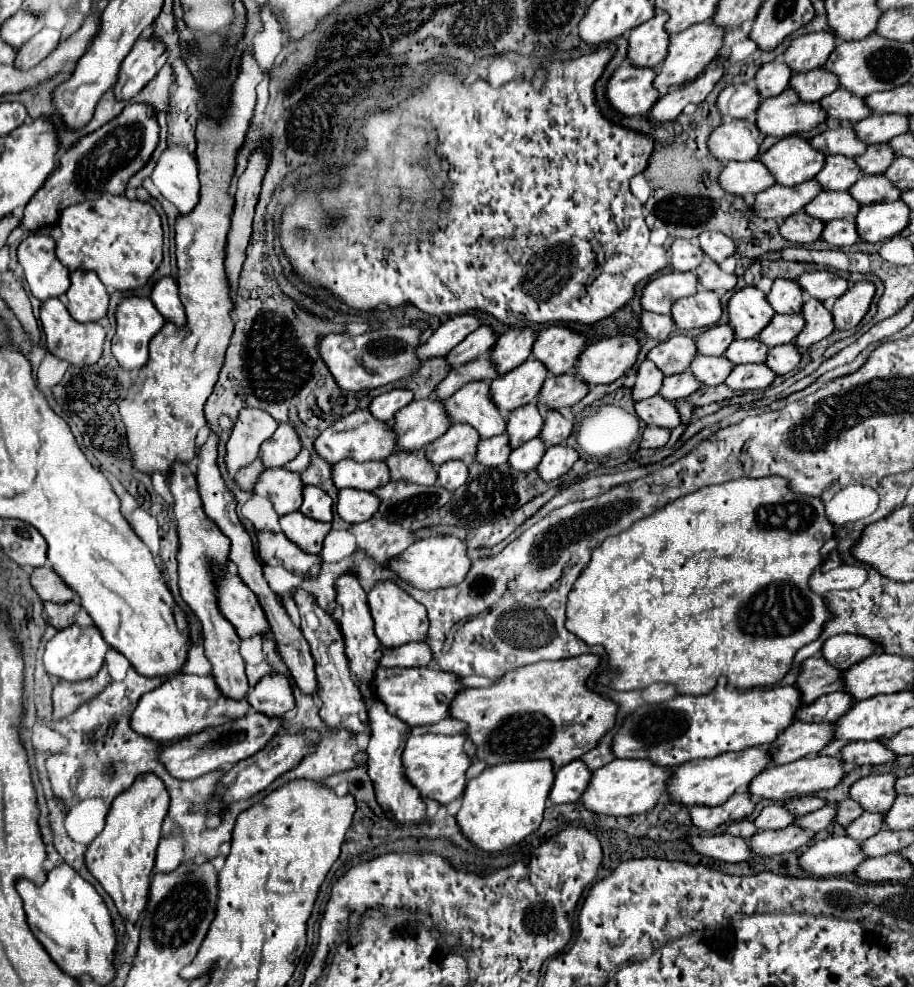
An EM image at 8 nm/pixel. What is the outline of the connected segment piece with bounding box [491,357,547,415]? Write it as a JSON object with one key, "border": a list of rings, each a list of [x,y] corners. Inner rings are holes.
{"border":[[[529,357],[523,365],[515,367],[511,373],[505,373],[503,377],[491,381],[491,399],[505,415],[511,409],[537,401],[545,377],[547,369],[543,369],[543,365],[535,361],[535,357]]]}

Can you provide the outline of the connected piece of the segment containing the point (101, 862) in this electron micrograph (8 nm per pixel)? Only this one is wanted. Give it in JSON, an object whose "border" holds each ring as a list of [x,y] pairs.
{"border":[[[155,775],[139,777],[131,785],[131,789],[127,789],[113,801],[103,831],[85,851],[85,863],[89,873],[109,893],[123,921],[137,923],[141,913],[145,911],[155,849],[161,839],[161,823],[167,817],[167,809],[169,795],[163,781]]]}

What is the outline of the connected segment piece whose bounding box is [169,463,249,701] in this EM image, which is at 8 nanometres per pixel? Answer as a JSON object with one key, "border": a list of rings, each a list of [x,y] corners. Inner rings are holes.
{"border":[[[175,463],[169,477],[169,489],[175,497],[175,515],[179,521],[179,589],[183,601],[189,605],[189,609],[199,617],[203,627],[203,647],[205,657],[209,659],[213,667],[213,677],[219,687],[219,691],[225,697],[231,697],[235,701],[243,701],[249,693],[249,683],[245,675],[245,661],[239,655],[239,637],[235,633],[235,627],[221,615],[217,607],[215,597],[215,583],[211,565],[219,563],[225,565],[227,551],[229,551],[229,539],[219,531],[219,527],[205,515],[201,507],[201,497],[197,491],[197,479],[189,465]]]}

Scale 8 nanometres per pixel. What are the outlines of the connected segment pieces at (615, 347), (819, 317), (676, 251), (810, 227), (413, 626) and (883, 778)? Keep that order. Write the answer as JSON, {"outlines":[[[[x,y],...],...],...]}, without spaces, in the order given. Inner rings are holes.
{"outlines":[[[[633,335],[601,339],[581,353],[577,377],[589,385],[613,383],[635,365],[639,351],[641,345]]],[[[809,297],[803,305],[805,315],[805,329],[797,337],[797,345],[801,349],[809,349],[813,343],[819,343],[821,339],[829,337],[835,331],[835,323],[831,321],[831,311],[823,305],[823,301],[815,301]]],[[[675,239],[671,245],[671,267],[675,271],[695,271],[705,253],[699,249],[695,241],[689,239]]],[[[799,211],[791,217],[787,217],[781,223],[779,231],[791,243],[813,243],[813,241],[821,239],[823,225],[825,225],[823,221],[815,221],[813,217],[807,217],[807,213]]],[[[383,579],[373,585],[373,589],[367,593],[369,595],[369,609],[371,617],[375,621],[375,635],[385,647],[399,647],[409,641],[423,641],[427,635],[427,611],[423,605],[419,605],[405,589],[401,589],[395,581]]],[[[891,773],[867,775],[851,787],[851,799],[855,799],[859,805],[863,805],[865,811],[887,813],[887,809],[891,809],[895,797],[897,797],[895,781],[897,781],[897,777]]]]}

